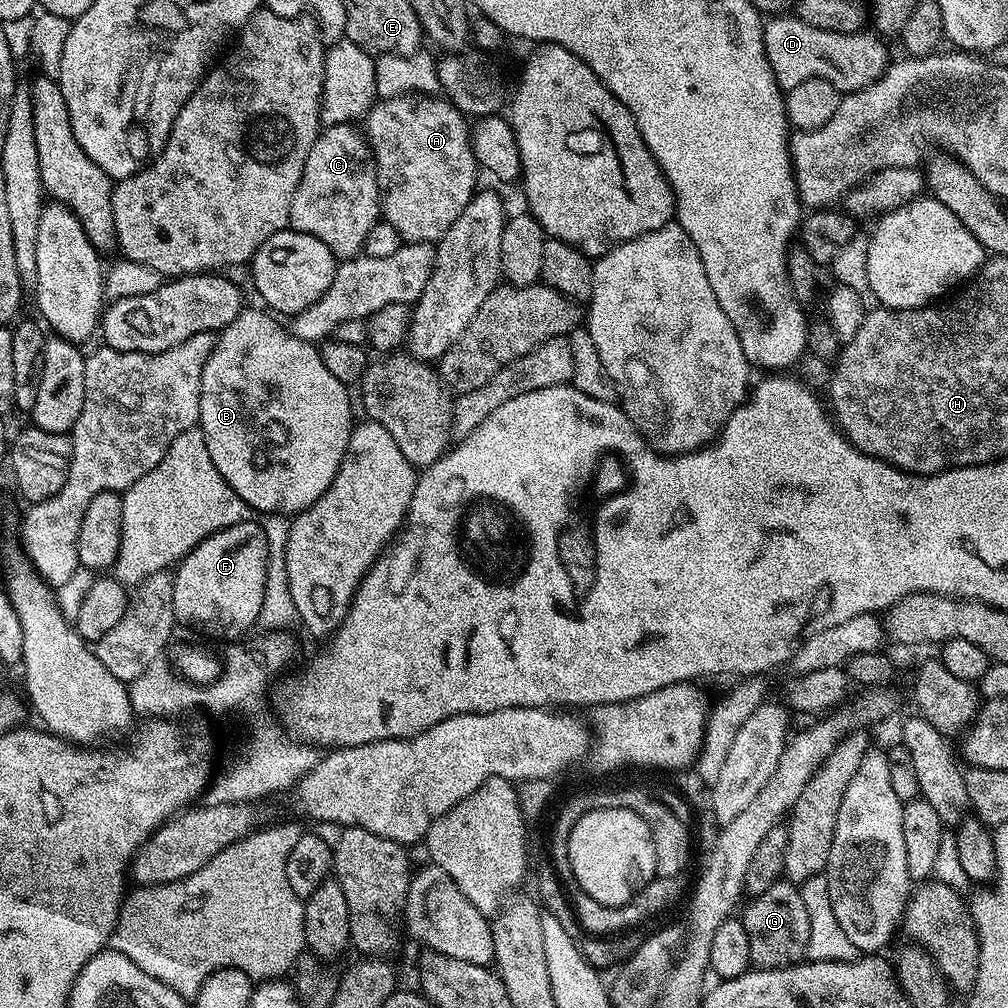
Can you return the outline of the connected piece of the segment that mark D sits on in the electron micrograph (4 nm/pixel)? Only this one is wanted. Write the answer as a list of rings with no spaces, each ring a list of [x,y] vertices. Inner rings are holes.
[[[776,14],[764,20],[766,56],[781,90],[798,86],[798,82],[806,82],[806,78],[826,78],[826,82],[830,82],[842,94],[862,90],[878,78],[882,78],[882,74],[888,68],[890,57],[888,57],[888,48],[883,43],[887,44],[879,35],[868,30],[859,32],[822,30],[810,26],[810,22],[802,22],[795,14]]]

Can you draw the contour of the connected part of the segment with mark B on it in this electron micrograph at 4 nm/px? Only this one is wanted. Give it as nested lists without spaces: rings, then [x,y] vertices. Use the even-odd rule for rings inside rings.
[[[251,306],[241,308],[238,318],[234,318],[234,322],[227,324],[217,335],[214,350],[200,375],[198,427],[204,432],[206,448],[210,450],[210,458],[213,459],[218,474],[232,487],[234,494],[238,494],[238,498],[242,498],[242,502],[250,505],[253,513],[283,513],[284,516],[291,518],[297,512],[305,512],[314,502],[318,502],[318,498],[322,498],[322,494],[326,494],[330,482],[334,482],[334,474],[338,474],[354,427],[352,400],[348,397],[349,385],[338,382],[338,378],[334,378],[334,374],[330,374],[330,370],[326,370],[326,365],[322,363],[320,357],[319,347],[313,341],[298,338],[285,325],[283,328],[279,324],[281,321],[271,311],[260,308],[251,308]]]

